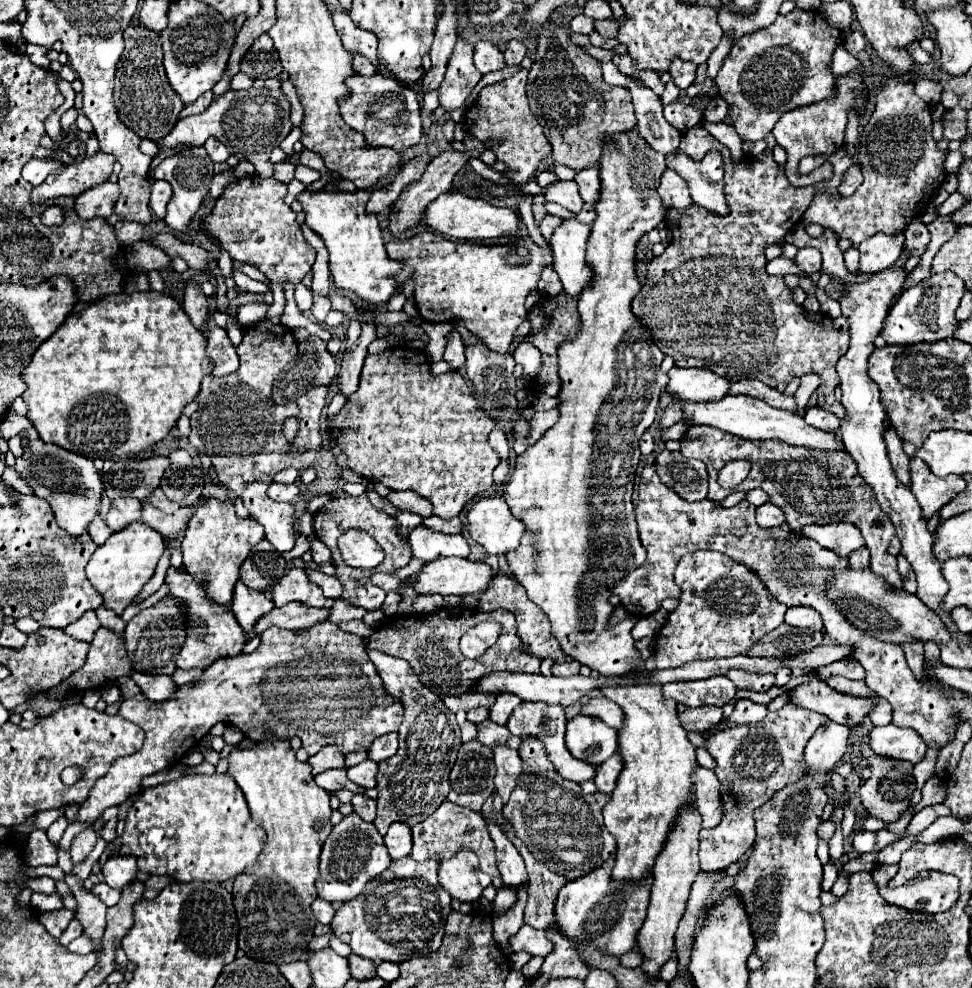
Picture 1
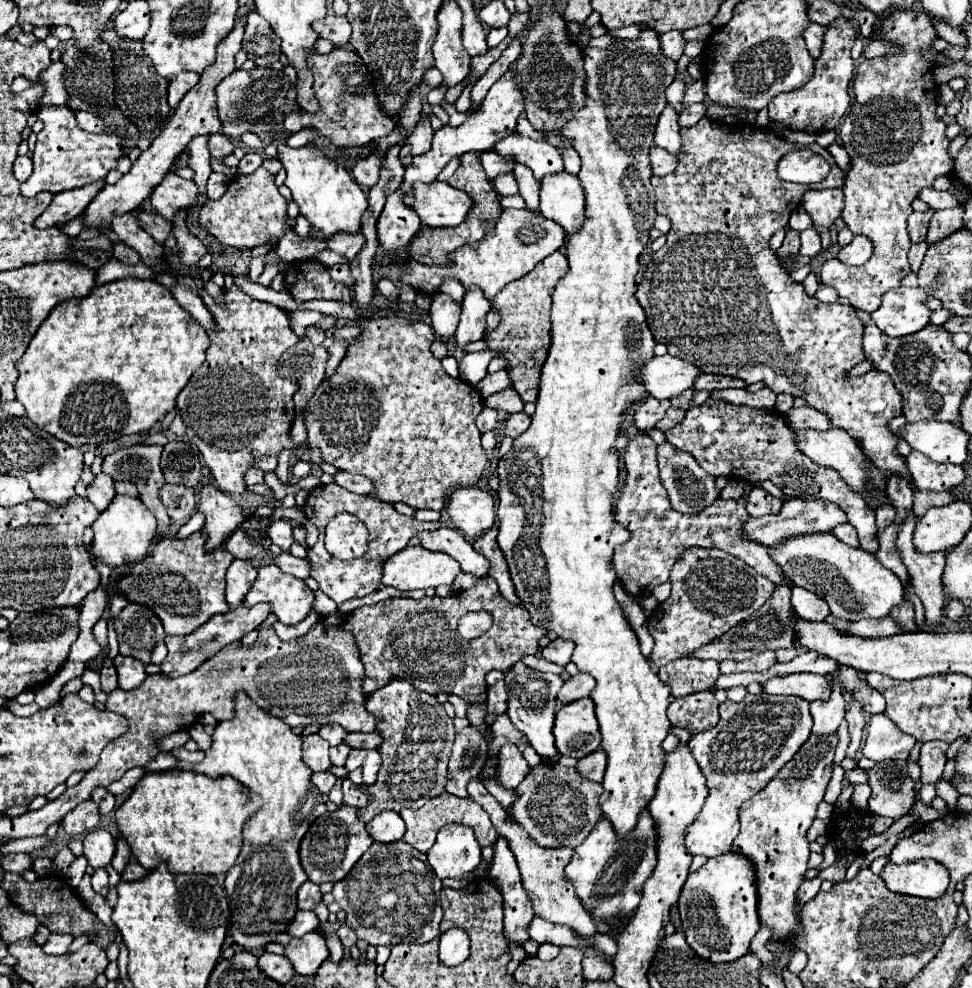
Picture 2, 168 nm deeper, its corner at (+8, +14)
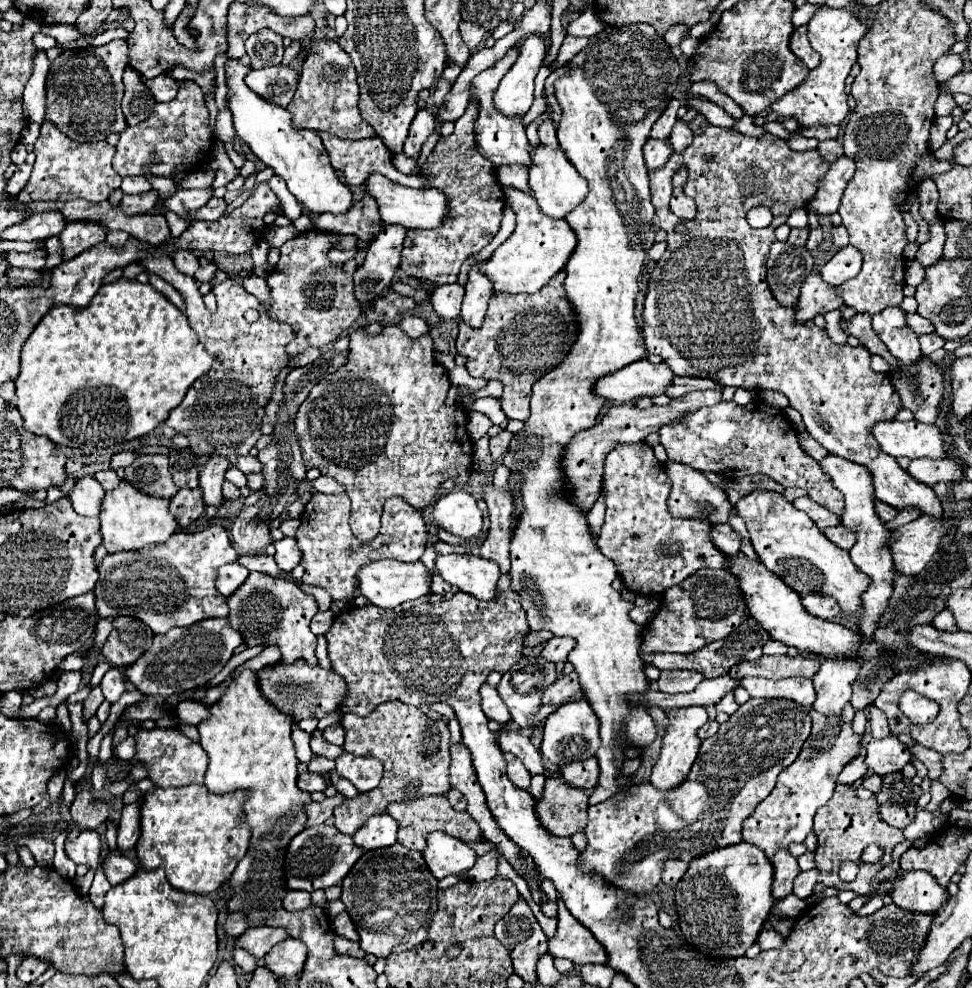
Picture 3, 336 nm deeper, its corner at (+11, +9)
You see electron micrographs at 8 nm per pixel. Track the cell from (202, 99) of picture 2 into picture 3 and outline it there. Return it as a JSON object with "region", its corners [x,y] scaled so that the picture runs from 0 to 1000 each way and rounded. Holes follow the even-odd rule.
{"region":[[[70,226],[62,238],[66,262],[74,262],[84,254],[105,246],[111,234],[103,226]]]}

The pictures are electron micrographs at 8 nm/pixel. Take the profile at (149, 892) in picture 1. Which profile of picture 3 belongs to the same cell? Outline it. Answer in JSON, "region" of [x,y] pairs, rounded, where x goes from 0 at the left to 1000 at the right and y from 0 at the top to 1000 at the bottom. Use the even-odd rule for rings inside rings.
{"region":[[[117,861],[117,863],[113,863],[113,867],[109,871],[107,884],[109,884],[109,890],[113,892],[113,896],[123,896],[123,894],[132,892],[134,888],[138,888],[140,876],[136,869],[121,865],[121,861]]]}

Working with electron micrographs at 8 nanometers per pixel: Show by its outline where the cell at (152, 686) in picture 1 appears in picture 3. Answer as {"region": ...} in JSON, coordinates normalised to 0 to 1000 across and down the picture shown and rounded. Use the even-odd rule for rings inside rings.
{"region":[[[115,675],[115,677],[107,683],[107,687],[105,687],[107,707],[113,710],[113,712],[119,712],[128,699],[130,699],[128,681],[126,681],[121,675]]]}

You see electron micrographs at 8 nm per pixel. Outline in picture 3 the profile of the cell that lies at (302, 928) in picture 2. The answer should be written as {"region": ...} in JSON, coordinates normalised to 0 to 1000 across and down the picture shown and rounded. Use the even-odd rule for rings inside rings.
{"region":[[[265,938],[265,940],[255,940],[249,944],[243,952],[243,959],[249,959],[257,963],[263,971],[274,967],[280,956],[296,950],[296,942],[290,938]]]}

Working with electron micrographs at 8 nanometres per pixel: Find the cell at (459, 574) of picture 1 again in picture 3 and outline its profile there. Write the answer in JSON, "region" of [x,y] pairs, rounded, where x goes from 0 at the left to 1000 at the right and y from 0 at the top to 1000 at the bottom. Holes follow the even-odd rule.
{"region":[[[391,566],[391,568],[379,570],[377,574],[370,576],[368,596],[383,612],[393,614],[393,616],[405,616],[405,614],[414,612],[416,608],[424,608],[424,606],[444,600],[444,596],[442,596],[444,584],[447,584],[447,580],[440,578],[434,568],[414,570],[414,568],[405,568],[405,566]]]}

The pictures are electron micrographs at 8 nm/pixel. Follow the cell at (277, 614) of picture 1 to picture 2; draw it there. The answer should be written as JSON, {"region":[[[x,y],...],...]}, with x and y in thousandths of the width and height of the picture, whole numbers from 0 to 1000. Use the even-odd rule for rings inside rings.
{"region":[[[246,613],[246,615],[236,617],[234,621],[221,621],[209,634],[205,634],[203,638],[199,638],[197,642],[192,642],[188,646],[186,644],[172,644],[170,652],[172,652],[174,662],[166,670],[166,682],[172,684],[172,686],[182,686],[182,684],[190,684],[190,682],[203,678],[209,670],[213,670],[215,666],[219,666],[234,652],[248,648],[258,638],[264,638],[275,623],[277,623],[277,613],[260,613],[260,615]]]}

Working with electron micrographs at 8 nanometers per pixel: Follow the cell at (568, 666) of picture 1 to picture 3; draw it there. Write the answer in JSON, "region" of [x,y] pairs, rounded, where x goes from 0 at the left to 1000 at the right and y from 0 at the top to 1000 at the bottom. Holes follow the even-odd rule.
{"region":[[[568,645],[560,653],[556,665],[562,667],[562,669],[568,669],[568,671],[582,669],[582,665],[584,665],[584,661],[586,661],[588,655],[591,655],[591,647],[586,647],[586,645]]]}

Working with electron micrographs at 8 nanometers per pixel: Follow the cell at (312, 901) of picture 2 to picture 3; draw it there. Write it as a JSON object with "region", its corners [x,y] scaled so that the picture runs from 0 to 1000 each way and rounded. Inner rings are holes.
{"region":[[[298,902],[298,904],[290,910],[290,916],[292,916],[292,920],[296,920],[296,922],[313,922],[315,918],[321,916],[319,904],[315,904],[315,902]]]}

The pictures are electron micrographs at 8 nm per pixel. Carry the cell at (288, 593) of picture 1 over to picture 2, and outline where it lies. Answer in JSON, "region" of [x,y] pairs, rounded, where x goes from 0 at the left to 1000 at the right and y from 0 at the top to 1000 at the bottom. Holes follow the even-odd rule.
{"region":[[[275,571],[266,575],[266,583],[252,603],[250,613],[266,609],[277,609],[279,619],[289,632],[308,632],[320,621],[324,601],[312,587],[289,579],[283,571]]]}

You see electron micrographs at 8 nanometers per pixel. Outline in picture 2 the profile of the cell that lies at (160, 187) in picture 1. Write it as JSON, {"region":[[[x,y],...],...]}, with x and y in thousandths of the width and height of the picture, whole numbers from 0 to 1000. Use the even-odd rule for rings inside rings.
{"region":[[[174,174],[162,188],[162,192],[157,192],[155,209],[174,225],[178,225],[184,213],[194,213],[203,206],[203,198],[205,192],[199,182],[190,182]]]}

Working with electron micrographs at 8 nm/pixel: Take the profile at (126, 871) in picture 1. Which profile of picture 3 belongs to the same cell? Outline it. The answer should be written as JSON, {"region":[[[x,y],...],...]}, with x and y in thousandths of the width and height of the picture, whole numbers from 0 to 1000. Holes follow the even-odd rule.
{"region":[[[84,841],[78,849],[68,851],[68,865],[78,876],[99,880],[105,871],[105,851],[99,841]]]}

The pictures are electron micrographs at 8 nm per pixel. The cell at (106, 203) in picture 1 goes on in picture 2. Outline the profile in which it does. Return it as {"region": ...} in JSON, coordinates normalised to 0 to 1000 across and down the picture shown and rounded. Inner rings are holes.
{"region":[[[98,184],[96,188],[87,188],[83,192],[69,192],[67,196],[57,196],[48,213],[34,225],[36,231],[52,231],[69,227],[71,223],[79,221],[87,209],[100,198],[108,184]]]}

